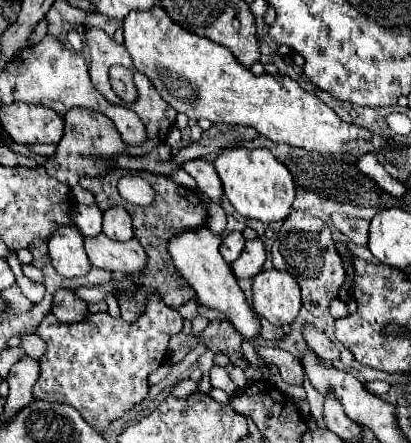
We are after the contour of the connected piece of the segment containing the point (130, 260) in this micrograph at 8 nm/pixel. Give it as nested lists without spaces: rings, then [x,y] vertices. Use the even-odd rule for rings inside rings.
[[[100,233],[92,239],[84,237],[84,249],[94,267],[106,269],[110,273],[130,275],[146,265],[146,253],[136,239],[120,243]]]

